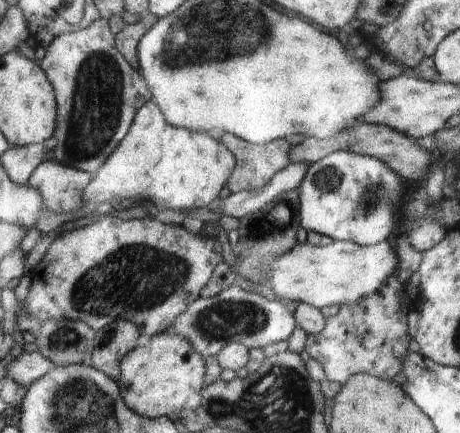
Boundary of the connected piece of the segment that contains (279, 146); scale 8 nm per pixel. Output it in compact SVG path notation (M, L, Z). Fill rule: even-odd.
M224 135L222 143L226 143L234 155L238 155L238 171L234 171L234 179L230 179L232 194L264 189L278 171L291 163L289 153L292 145L286 138L257 145L234 135Z

